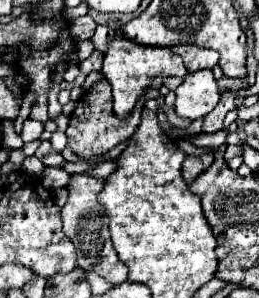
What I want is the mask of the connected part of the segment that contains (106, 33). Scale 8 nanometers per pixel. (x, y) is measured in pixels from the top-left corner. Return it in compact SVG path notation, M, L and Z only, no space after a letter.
M98 26L96 28L96 32L94 32L94 36L90 38L94 44L96 44L96 50L98 52L104 52L104 48L106 48L106 42L110 40L110 38L114 38L114 30L112 28L108 28L108 26Z

